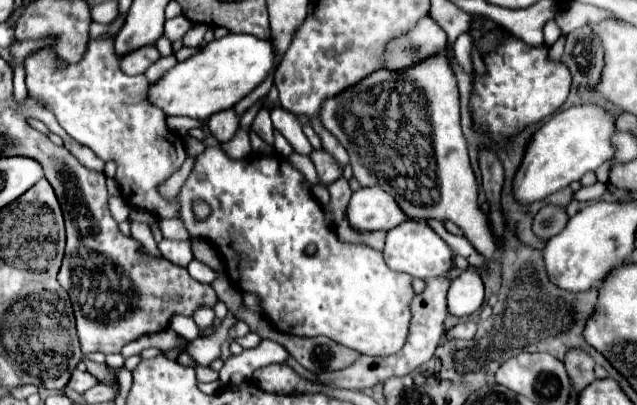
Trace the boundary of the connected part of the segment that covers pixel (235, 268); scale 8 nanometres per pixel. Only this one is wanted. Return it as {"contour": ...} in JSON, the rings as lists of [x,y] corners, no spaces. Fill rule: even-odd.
{"contour":[[[220,146],[206,148],[194,162],[194,168],[184,182],[178,202],[182,206],[180,216],[184,228],[192,238],[212,242],[214,250],[224,256],[228,278],[248,294],[260,294],[260,306],[264,306],[264,320],[282,334],[296,334],[300,338],[328,336],[338,344],[358,350],[368,356],[396,354],[406,342],[406,330],[410,324],[410,300],[414,298],[412,276],[390,270],[384,264],[382,252],[364,244],[340,242],[336,230],[326,224],[324,210],[310,190],[304,190],[304,176],[280,154],[270,158],[248,156],[232,160]],[[200,198],[210,204],[212,214],[208,220],[198,222],[192,214],[192,202]],[[316,244],[316,254],[306,256],[304,248]]]}

